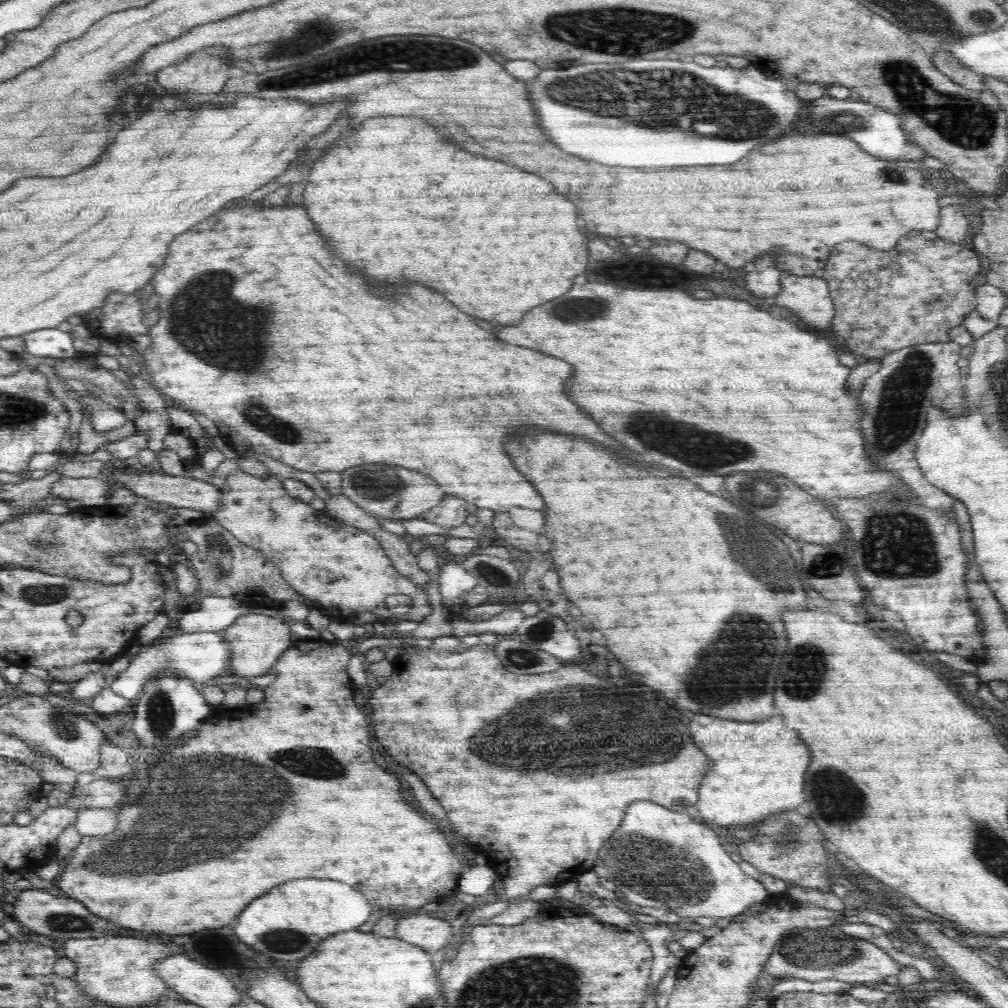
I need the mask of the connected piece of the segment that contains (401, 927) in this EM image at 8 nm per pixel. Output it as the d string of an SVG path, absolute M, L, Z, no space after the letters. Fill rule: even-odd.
M414 914L396 924L396 937L404 942L433 953L451 942L454 922L446 918L434 918L427 914Z

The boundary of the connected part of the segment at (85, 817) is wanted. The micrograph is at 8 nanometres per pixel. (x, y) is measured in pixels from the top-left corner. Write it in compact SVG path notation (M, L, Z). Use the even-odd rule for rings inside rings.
M85 809L76 819L75 828L81 836L106 836L118 826L118 814L108 809Z

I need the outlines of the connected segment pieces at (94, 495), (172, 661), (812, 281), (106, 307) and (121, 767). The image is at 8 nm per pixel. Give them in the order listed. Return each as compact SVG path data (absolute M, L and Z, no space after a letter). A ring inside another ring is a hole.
M70 478L54 482L50 488L52 499L69 501L84 507L107 506L111 484L105 478Z
M194 631L193 633L178 632L177 635L170 638L158 638L154 640L148 648L144 648L144 650L136 653L132 657L129 656L129 666L124 671L120 671L117 674L109 688L128 700L139 698L142 692L144 692L144 684L146 684L154 674L158 676L160 672L171 672L171 674L175 674L178 678L185 678L198 686L204 686L206 680L218 676L223 668L228 665L228 662L229 647L225 637L222 637L220 633L216 633L216 631Z
M784 274L782 291L776 295L778 305L789 308L792 315L810 326L829 326L834 318L834 303L828 281L811 276Z
M142 292L124 296L108 294L101 307L89 310L84 317L88 330L100 334L100 338L114 344L129 345L133 336L149 336L150 328L144 324L144 304Z
M104 742L100 748L101 766L94 772L96 780L110 779L116 780L118 776L131 774L132 764L130 751L116 746L116 744Z

